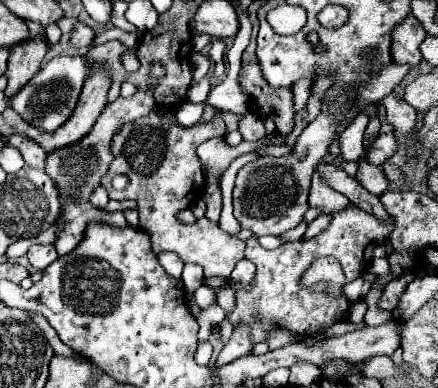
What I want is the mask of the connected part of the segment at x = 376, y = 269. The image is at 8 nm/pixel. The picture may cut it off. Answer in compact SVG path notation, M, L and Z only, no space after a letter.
M387 257L373 258L368 265L368 271L374 275L385 275L390 272Z

